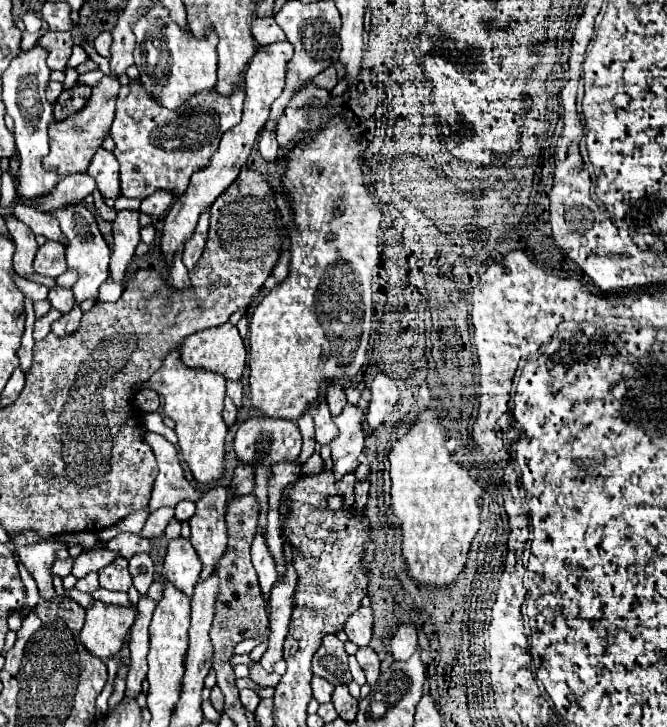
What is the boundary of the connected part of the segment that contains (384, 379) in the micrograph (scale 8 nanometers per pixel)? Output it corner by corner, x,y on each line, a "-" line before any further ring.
378,374
370,386
371,398
366,421
371,428
378,428
394,410
398,402
398,389
392,378

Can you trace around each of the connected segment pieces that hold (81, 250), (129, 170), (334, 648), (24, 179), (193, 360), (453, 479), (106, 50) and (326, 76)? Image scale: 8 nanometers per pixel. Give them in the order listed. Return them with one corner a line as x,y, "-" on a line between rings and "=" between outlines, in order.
76,204
76,206
70,206
70,208
64,208
64,210
56,210
52,212
54,218
58,218
60,222
60,228
64,232
64,236
68,238
70,246
66,248
66,262
68,262
68,268
74,268
78,270
80,278
78,282
72,286
74,290
74,298
76,302
84,302
86,298
98,298
98,288
100,284
110,276
108,272
108,262
110,262
110,250
96,226
96,220
92,216
92,212
88,212
88,208
84,204
=
138,82
138,98
130,86
122,86
116,100
116,118
110,130
116,142
114,156
120,162
122,196
144,200
156,190
172,190
180,196
188,188
194,170
208,166
222,134
234,128
242,116
244,86
238,86
234,94
222,96
216,88
202,90
196,98
184,102
184,110
168,110
160,106
=
324,636
320,650
312,658
312,672
328,680
332,686
350,684
352,676
348,670
348,654
344,652
344,644
336,636
=
36,44
30,50
22,50
8,66
8,70
2,76
4,90
2,98
6,104
6,112
14,118
16,124
16,146
20,156
20,172
18,172
18,194
22,200
36,200
38,196
50,192
58,184
56,172
46,172
42,168
42,158
48,154
48,126
54,120
52,116
52,104
46,100
44,90
50,80
50,68
46,66
48,50
44,50
40,44
=
230,322
226,324
220,324
216,328
208,328
204,332
196,332
192,336
188,336
182,344
180,344
184,350
182,350
182,362
190,368
206,368
206,370
212,370
212,372
218,372
222,374
226,380
240,380
244,368
246,368
246,348
244,348
244,342
238,334
238,328
=
428,408
416,416
406,436
398,438
388,454
390,458
390,476
392,476
392,510
402,526
404,534
404,556
408,562
408,572
414,580
446,588
450,582
458,578
466,564
466,554
470,548
472,538
476,536
480,528
480,484
470,476
466,468
462,468
458,462
452,460
448,448
446,448
446,430
440,424
440,414
434,408
=
102,32
102,34
94,40
94,50
96,50
100,56
110,58
110,42
112,42
110,32
=
330,66
328,70
320,72
316,78
314,78
314,84
318,88
324,88
324,90
332,90
336,84
338,84
338,76
336,76
336,68

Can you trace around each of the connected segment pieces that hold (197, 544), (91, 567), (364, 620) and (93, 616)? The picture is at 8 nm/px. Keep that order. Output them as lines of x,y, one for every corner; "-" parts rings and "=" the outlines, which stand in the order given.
226,486
210,488
196,502
196,514
190,518
192,528
190,542
204,564
200,580
206,580
212,574
226,548
226,524
224,524
226,500
228,500
=
102,548
102,550
92,550
88,554
80,554
74,562
74,568
72,568
72,574
76,578
84,578
86,574
90,572
98,572
102,566
108,566
112,564
116,558
120,556
120,552
112,552
108,548
=
358,608
346,622
346,636
356,646
368,646
372,640
372,626
374,626
374,612
372,608
=
92,602
92,606
86,608
80,642
90,654
108,660
122,650
134,618
136,612
132,608

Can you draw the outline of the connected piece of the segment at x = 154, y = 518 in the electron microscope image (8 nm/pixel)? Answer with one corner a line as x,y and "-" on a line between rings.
158,508
154,512
150,512
150,518
146,520
140,536
154,540
158,536
164,534
164,528
168,526
168,522
174,518
174,508

